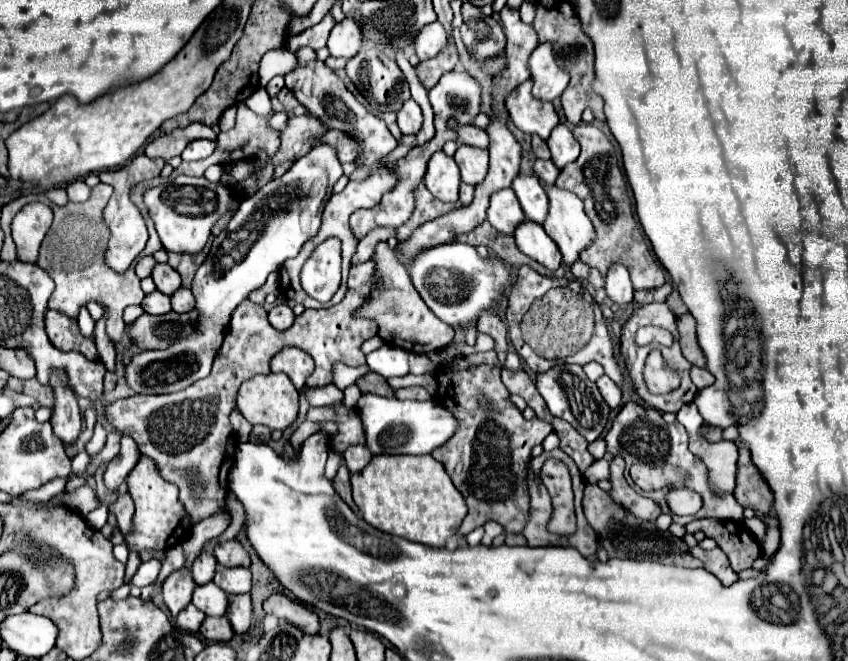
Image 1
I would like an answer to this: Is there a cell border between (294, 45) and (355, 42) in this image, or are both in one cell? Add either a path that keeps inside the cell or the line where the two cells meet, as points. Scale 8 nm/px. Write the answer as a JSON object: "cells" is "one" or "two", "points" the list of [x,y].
{"cells":"two","points":[[327,46],[327,41],[330,32],[332,31],[332,28],[334,28],[334,26],[337,24]]}

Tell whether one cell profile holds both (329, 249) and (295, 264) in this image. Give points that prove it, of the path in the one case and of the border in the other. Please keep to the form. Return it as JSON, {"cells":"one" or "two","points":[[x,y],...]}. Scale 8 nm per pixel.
{"cells":"two","points":[[304,291],[299,279],[301,269],[310,257],[310,254],[316,249],[316,246],[331,237],[339,238],[341,241],[341,275]]}

